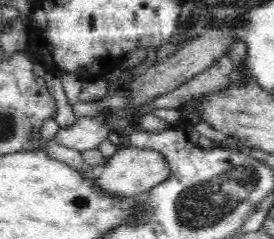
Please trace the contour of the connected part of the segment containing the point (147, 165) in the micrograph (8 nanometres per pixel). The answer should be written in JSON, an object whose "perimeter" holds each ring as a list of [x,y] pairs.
{"perimeter":[[[129,146],[120,149],[107,163],[97,171],[95,185],[99,191],[110,192],[110,195],[121,195],[126,197],[138,196],[152,190],[155,186],[171,177],[171,167],[167,163],[167,157],[155,149],[142,149]]]}

